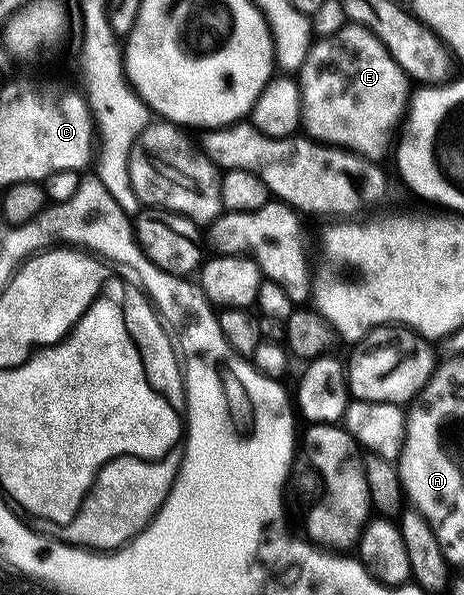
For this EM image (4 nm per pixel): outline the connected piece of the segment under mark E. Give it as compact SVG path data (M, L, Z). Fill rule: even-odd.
M349 22L335 34L314 39L299 83L304 135L374 162L390 155L395 133L407 116L411 81L371 29Z

